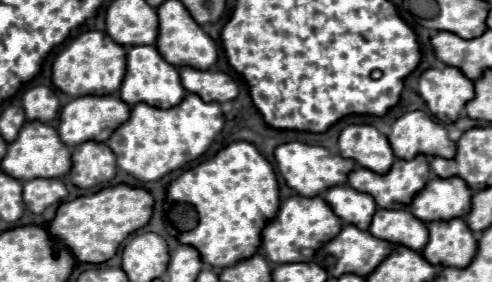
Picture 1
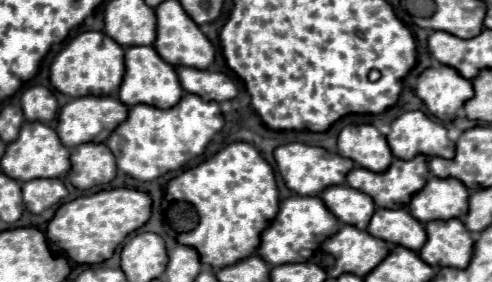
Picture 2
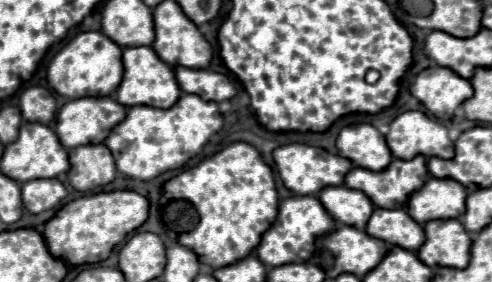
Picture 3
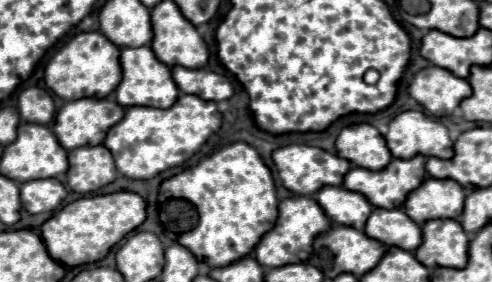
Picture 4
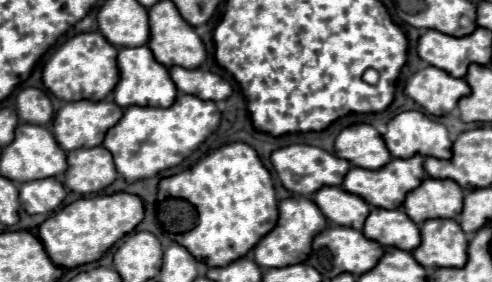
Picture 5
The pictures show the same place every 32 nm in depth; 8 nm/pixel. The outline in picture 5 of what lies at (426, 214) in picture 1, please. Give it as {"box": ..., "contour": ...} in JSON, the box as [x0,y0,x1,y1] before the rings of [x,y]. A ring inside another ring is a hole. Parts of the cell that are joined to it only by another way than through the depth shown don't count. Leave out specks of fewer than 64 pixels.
{"box":[402,178,464,226],"contour":[[[426,178],[420,188],[408,192],[402,210],[418,226],[430,218],[454,218],[462,212],[464,192],[454,180]]]}

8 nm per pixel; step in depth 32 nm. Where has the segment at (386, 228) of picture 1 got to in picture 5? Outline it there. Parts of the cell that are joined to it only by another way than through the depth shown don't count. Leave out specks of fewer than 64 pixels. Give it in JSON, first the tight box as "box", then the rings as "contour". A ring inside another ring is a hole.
{"box":[364,208,420,250],"contour":[[[374,208],[364,224],[364,236],[380,242],[382,246],[416,250],[420,244],[420,228],[402,210]]]}

